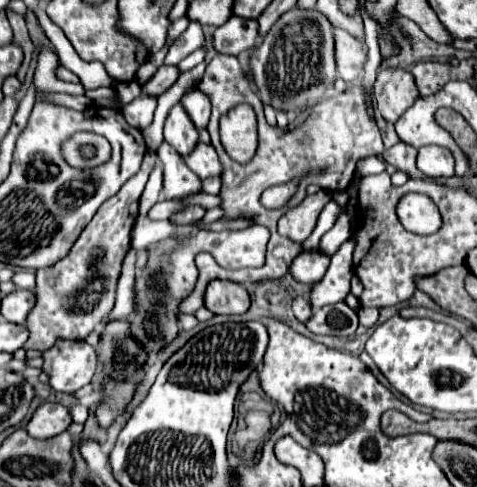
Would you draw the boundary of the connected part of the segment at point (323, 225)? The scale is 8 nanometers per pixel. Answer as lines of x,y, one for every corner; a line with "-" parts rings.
330,201
330,203
322,209
322,213
320,213
320,217
318,217
316,229
312,231
312,241
306,243
306,245
302,245
302,247
304,247
304,249
318,249
320,237
322,237
328,229
332,229
332,225
334,225
338,213
340,213
340,207
338,207
334,201

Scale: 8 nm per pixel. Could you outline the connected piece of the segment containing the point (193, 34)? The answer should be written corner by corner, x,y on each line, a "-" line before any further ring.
190,23
188,29
170,45
170,49
164,57
164,65
178,65
186,55
200,49
202,43
204,43
202,25
200,23

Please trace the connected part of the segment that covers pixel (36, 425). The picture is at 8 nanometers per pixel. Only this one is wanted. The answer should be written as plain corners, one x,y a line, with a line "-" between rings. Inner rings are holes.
44,403
34,411
32,419
24,425
24,429
34,439
50,439
62,433
70,423
72,421
66,407
56,403

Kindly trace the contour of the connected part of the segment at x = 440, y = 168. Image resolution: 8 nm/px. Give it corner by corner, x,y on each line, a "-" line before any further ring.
428,145
418,149
418,169
430,177
450,177
454,175
452,151
438,145

